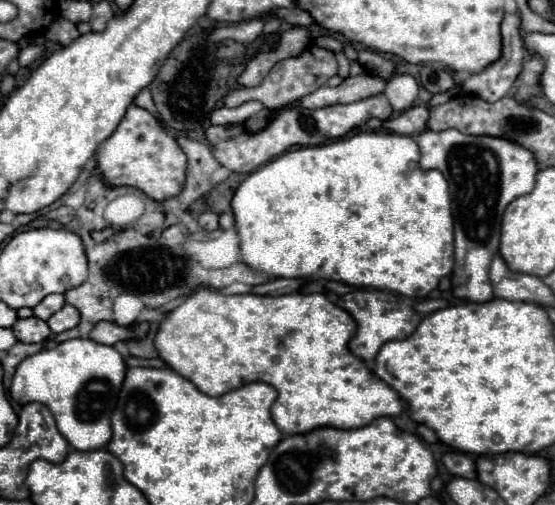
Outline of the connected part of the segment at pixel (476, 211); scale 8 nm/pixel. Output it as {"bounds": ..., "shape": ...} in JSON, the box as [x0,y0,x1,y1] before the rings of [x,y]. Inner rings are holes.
{"bounds":[417,130,539,304],"shape":[[[425,130],[417,136],[417,144],[421,150],[421,168],[441,170],[451,188],[451,206],[455,220],[451,278],[453,296],[475,304],[489,302],[495,296],[489,282],[489,264],[493,252],[487,248],[499,248],[501,216],[507,204],[533,190],[535,174],[539,170],[535,156],[511,140],[495,136],[471,136],[459,130]]]}

